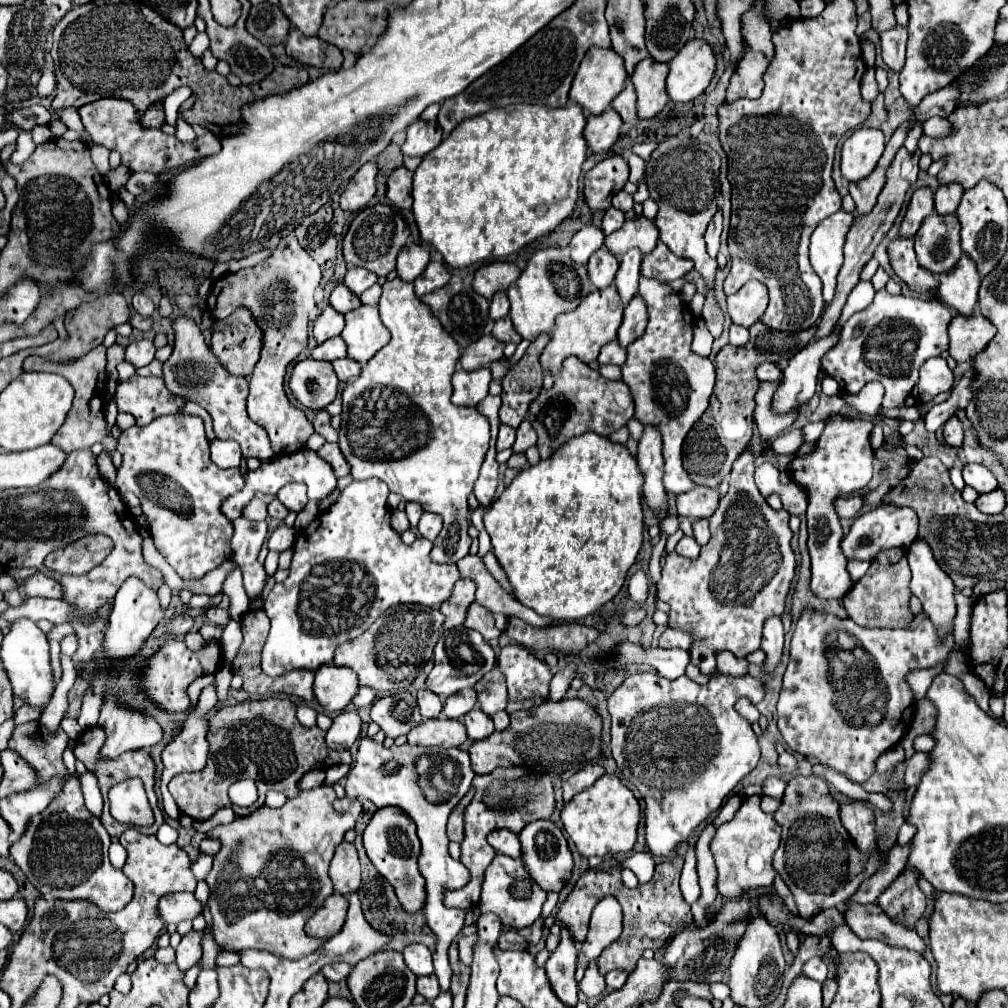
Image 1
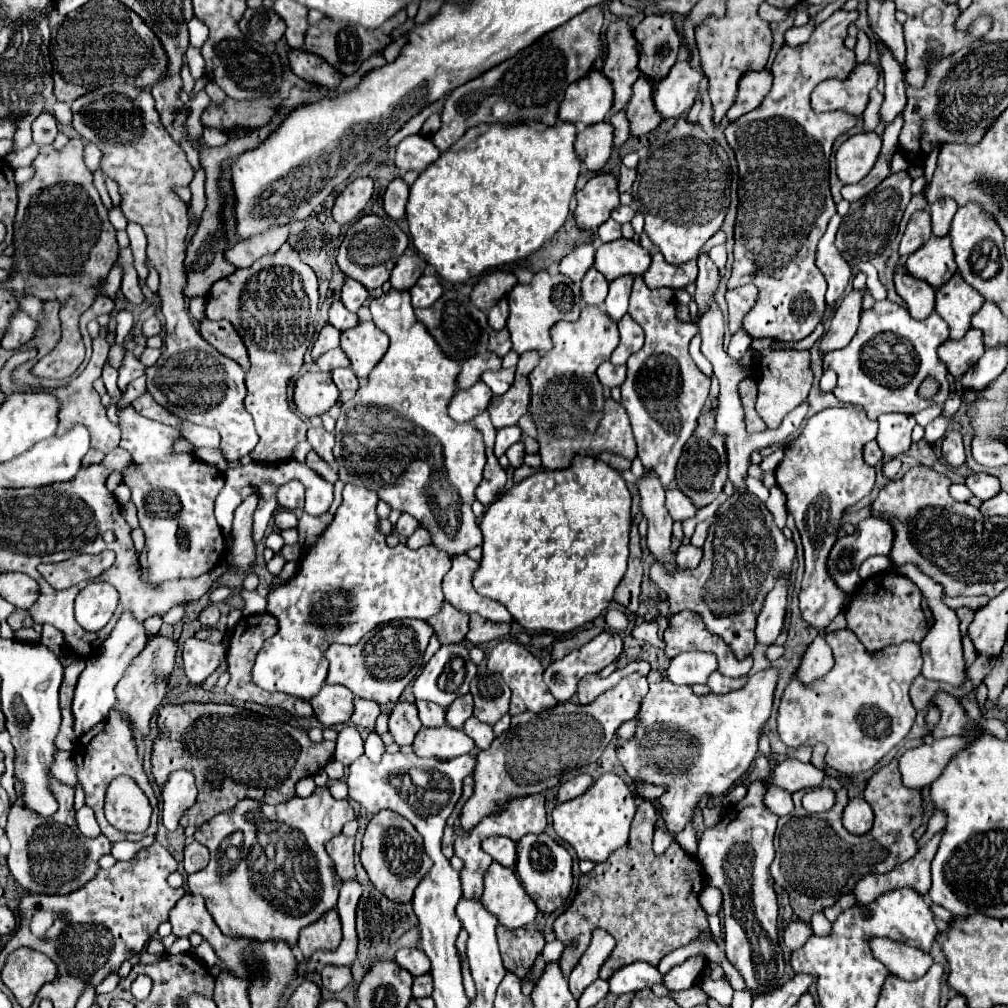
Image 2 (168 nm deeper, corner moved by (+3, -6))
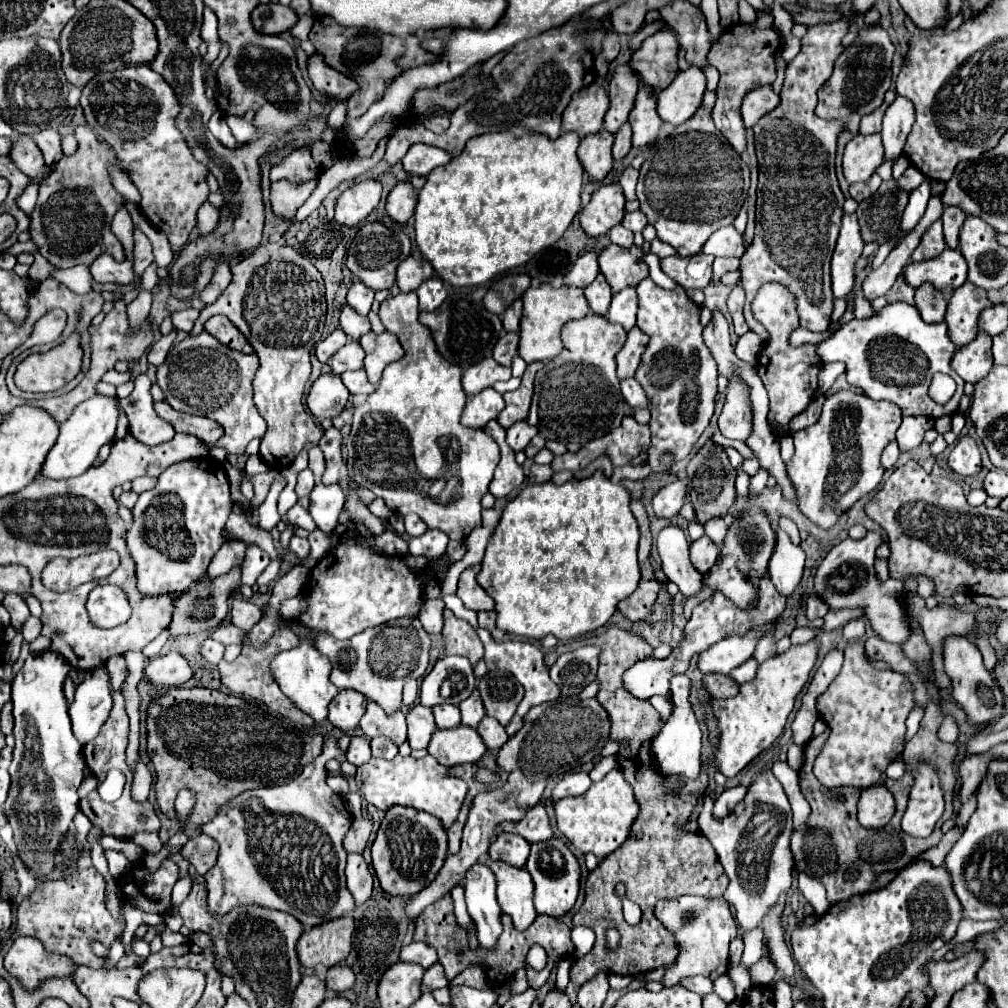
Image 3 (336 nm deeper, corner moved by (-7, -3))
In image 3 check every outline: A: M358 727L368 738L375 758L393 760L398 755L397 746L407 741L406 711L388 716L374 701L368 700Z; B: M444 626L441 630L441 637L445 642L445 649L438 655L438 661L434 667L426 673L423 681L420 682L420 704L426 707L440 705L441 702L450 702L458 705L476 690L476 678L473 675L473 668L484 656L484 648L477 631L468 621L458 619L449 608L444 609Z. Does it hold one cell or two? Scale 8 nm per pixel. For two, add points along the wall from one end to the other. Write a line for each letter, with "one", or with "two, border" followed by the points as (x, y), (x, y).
A: two, border (369, 740), (375, 736), (382, 735), (396, 746)
B: two, border (438, 660), (446, 655), (459, 654), (464, 656), (473, 666)

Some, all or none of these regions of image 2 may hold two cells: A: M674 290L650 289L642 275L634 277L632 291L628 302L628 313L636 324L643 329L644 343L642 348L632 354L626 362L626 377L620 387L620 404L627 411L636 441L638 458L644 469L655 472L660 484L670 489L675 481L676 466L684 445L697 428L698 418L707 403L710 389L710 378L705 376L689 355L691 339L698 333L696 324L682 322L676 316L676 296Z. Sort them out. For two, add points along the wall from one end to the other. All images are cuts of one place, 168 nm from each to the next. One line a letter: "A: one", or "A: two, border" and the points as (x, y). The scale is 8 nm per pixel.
A: one

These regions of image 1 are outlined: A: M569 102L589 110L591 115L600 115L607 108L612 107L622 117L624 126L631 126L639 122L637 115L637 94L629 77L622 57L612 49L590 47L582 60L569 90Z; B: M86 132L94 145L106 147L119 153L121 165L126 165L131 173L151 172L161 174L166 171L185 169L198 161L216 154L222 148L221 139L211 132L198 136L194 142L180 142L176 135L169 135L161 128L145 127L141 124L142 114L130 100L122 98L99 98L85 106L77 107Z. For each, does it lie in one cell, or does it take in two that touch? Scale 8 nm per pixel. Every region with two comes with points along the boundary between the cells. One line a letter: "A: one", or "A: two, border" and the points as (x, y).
A: two, border (629, 78), (623, 88), (611, 100), (611, 106)
B: one

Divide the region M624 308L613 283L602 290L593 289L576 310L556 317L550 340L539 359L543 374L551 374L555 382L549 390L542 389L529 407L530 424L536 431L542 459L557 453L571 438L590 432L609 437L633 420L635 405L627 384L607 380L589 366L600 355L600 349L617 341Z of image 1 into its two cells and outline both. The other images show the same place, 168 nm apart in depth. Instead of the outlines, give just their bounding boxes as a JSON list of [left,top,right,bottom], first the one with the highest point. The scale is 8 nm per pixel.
[[539,283,625,377],[529,357,635,459]]

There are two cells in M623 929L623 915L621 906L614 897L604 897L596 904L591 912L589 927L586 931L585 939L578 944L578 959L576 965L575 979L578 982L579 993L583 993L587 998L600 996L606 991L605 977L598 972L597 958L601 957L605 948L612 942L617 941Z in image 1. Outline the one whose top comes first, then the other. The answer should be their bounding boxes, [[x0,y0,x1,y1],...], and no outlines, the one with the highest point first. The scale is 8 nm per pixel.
[[575,897,623,981],[578,961,606,998]]

